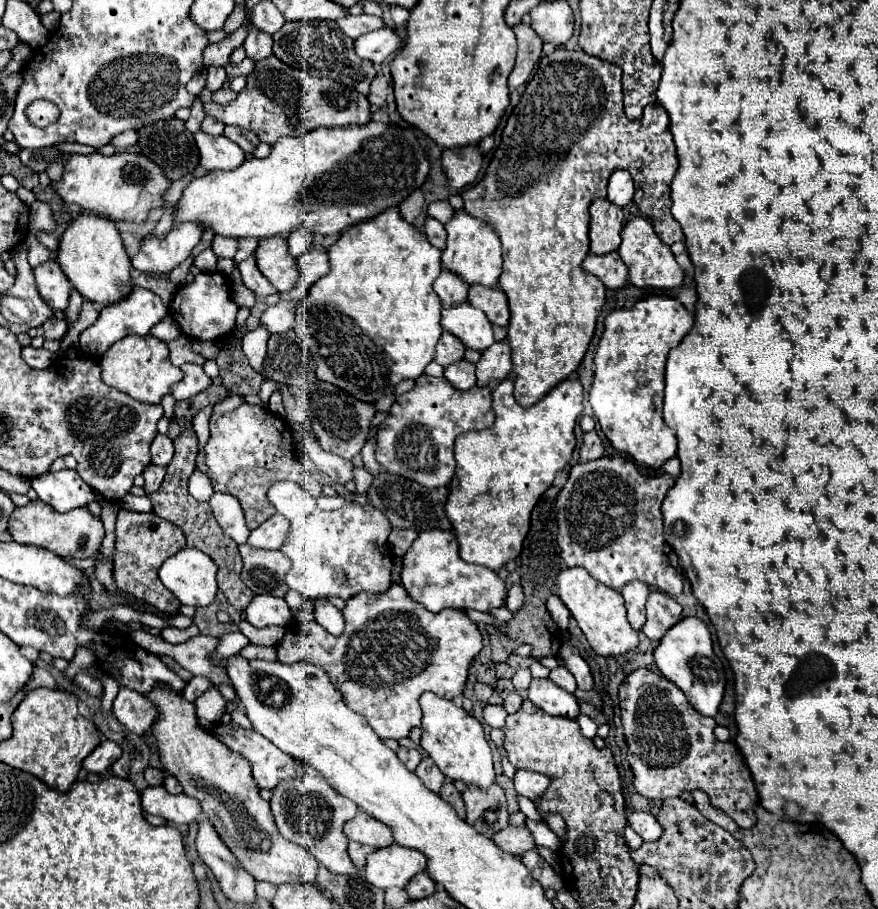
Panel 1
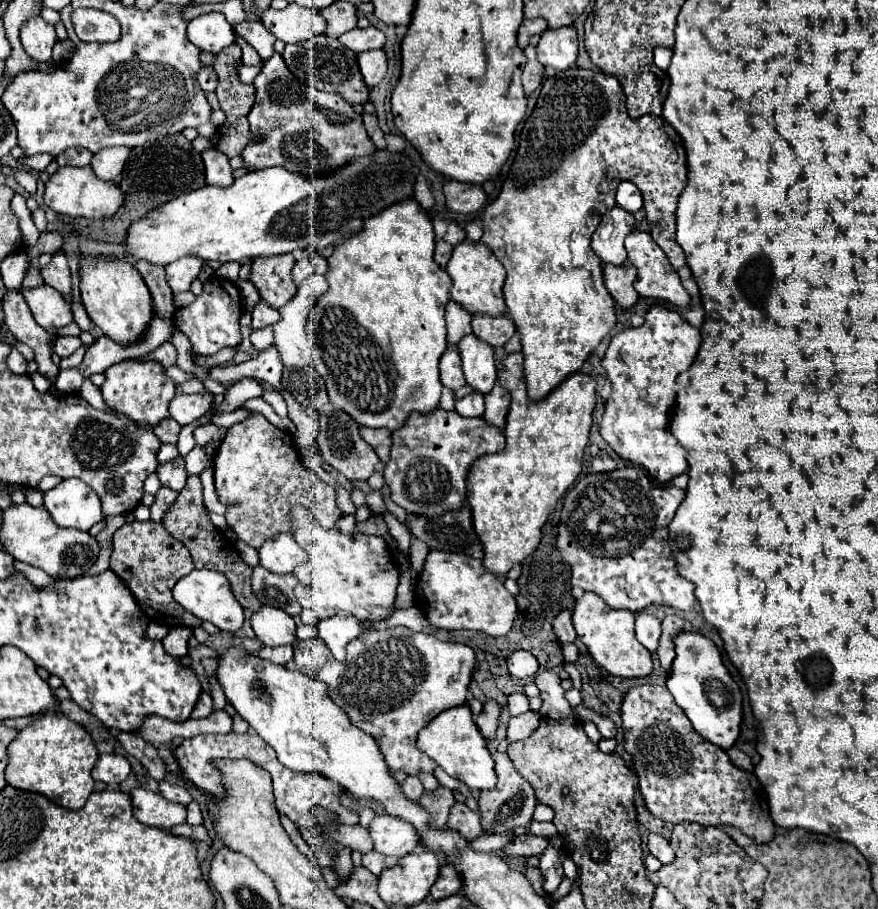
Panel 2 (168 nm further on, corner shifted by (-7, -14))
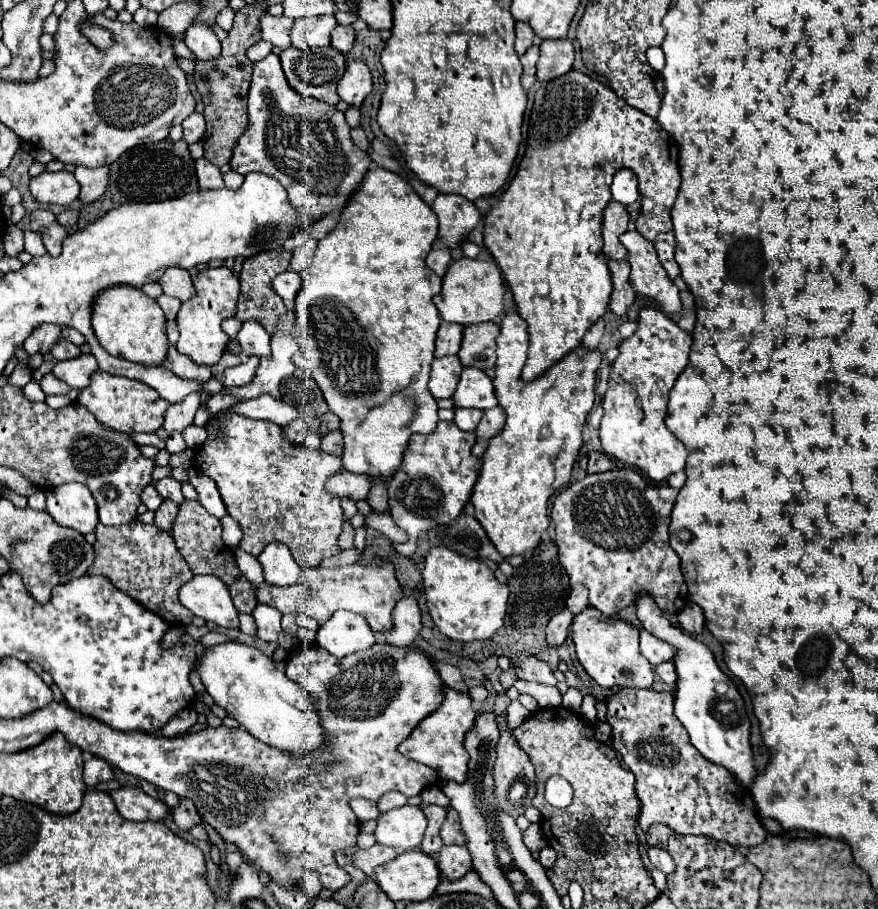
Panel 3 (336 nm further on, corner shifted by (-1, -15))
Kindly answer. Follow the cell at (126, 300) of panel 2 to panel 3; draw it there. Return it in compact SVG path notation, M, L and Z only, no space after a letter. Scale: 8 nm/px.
M111 287L97 295L93 305L93 331L101 347L113 355L141 365L167 365L165 315L155 299L135 287Z

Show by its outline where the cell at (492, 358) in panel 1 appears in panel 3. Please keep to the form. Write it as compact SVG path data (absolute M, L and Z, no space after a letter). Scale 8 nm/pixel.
M493 407L493 409L487 409L479 427L475 429L477 433L477 443L473 445L473 457L481 459L481 455L485 453L487 449L487 443L489 439L501 431L501 425L505 423L505 413L501 407Z

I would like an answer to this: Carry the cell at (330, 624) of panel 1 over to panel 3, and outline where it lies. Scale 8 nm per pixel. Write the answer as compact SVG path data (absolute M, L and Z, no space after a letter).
M335 611L333 617L317 631L317 645L343 659L355 651L363 651L377 643L375 633L369 623L357 613L351 611Z

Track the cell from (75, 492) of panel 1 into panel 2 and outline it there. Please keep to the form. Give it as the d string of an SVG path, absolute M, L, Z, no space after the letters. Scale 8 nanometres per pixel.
M79 478L63 480L59 486L43 494L43 506L57 526L89 530L101 518L101 502L97 494Z

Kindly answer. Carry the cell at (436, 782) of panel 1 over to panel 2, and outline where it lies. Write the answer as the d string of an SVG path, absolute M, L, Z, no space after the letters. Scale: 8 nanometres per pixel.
M439 786L433 792L425 792L423 798L419 798L419 802L435 816L435 824L437 826L445 826L449 810L455 804L455 798L453 798L453 792L449 788Z

